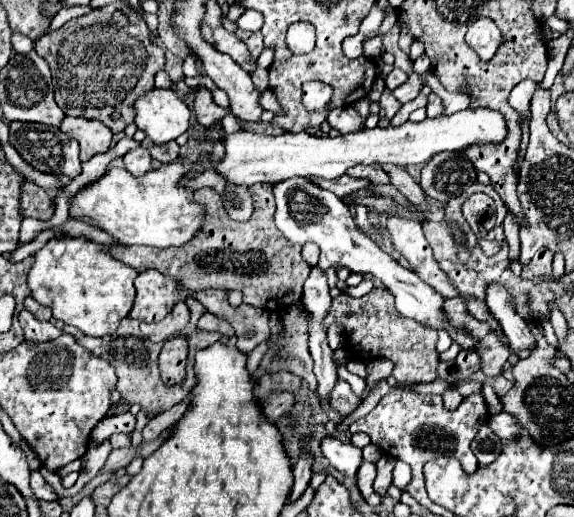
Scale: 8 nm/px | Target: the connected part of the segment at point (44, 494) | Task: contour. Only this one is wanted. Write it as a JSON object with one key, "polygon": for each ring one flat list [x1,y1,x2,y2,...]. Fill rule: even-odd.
{"polygon":[[34,470,30,476,30,488,34,490,34,496,38,500,58,500,54,488,44,480,44,476,38,470]]}

